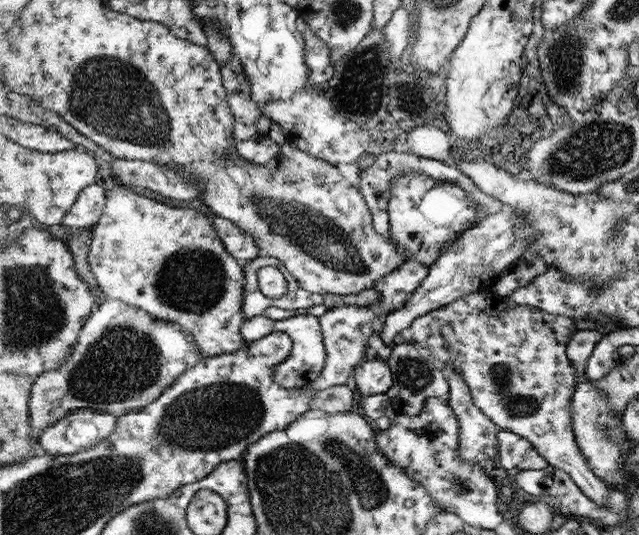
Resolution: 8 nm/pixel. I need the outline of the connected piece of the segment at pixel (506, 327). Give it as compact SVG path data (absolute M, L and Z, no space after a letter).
M478 288L470 294L463 294L457 301L452 301L446 306L437 308L436 310L427 312L423 316L416 318L411 324L413 340L417 344L425 346L431 352L431 358L435 361L441 361L448 368L456 367L464 374L464 379L468 382L471 389L471 394L474 398L474 403L491 421L499 426L502 431L513 431L516 434L523 435L524 438L531 442L531 445L539 451L541 455L546 457L547 461L556 468L560 468L570 475L570 478L582 489L582 492L591 498L598 506L603 506L607 502L609 495L609 487L594 473L590 465L588 465L587 457L582 453L582 449L576 439L574 433L574 392L578 389L578 377L576 377L574 363L571 362L567 354L567 346L571 337L578 330L574 324L574 320L564 317L563 315L548 314L547 311L542 311L531 306L522 306L515 302L510 302L507 297L498 295L490 288Z

